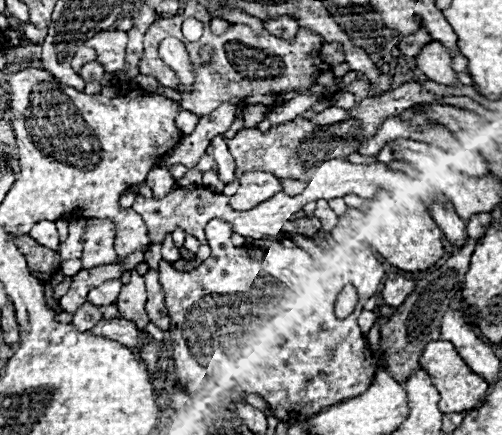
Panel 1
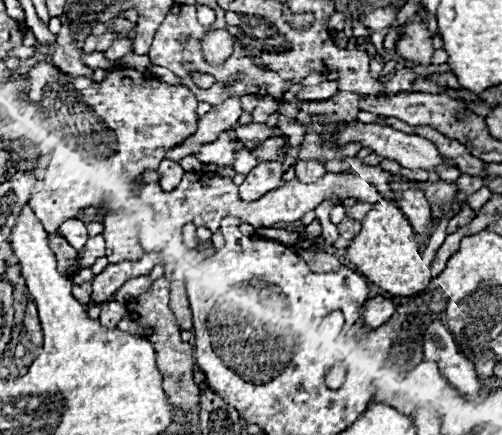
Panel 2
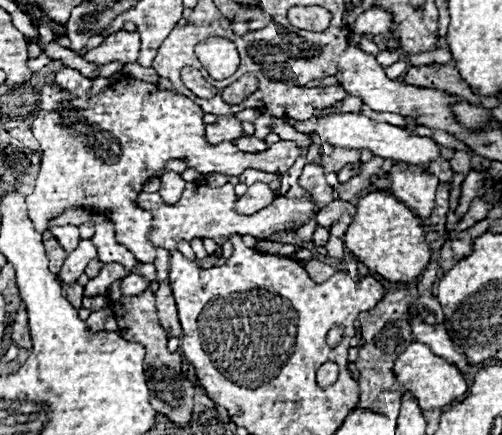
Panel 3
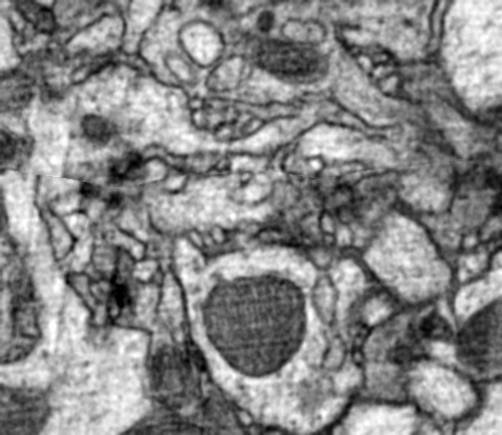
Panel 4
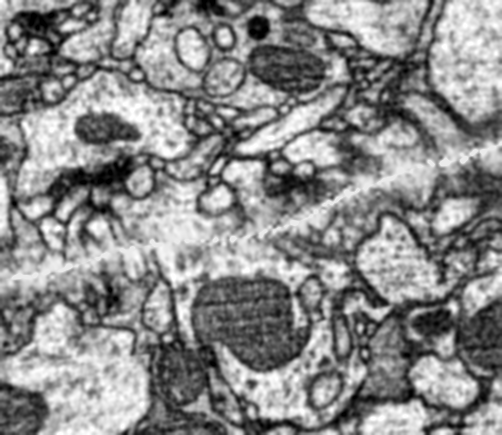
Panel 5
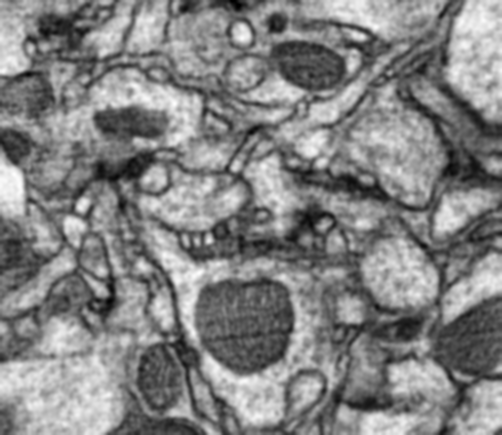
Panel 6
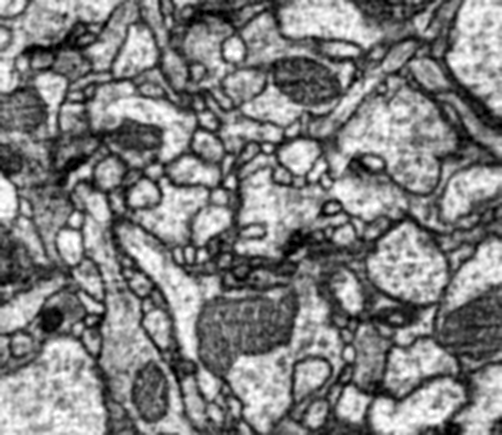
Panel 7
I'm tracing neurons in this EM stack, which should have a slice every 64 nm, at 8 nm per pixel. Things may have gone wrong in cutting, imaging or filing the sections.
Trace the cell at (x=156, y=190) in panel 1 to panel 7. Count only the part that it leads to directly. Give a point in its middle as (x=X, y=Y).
(x=145, y=194)

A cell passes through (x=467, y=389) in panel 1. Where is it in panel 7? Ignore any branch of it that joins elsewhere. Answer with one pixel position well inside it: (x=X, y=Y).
(x=407, y=367)

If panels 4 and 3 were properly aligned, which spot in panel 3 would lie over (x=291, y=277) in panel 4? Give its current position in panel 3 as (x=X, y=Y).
(x=285, y=290)

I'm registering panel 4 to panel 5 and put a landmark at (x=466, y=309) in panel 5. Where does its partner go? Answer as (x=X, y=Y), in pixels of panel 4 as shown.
(x=458, y=314)

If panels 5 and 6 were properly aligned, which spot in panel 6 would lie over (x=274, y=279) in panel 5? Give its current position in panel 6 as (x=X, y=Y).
(x=276, y=279)

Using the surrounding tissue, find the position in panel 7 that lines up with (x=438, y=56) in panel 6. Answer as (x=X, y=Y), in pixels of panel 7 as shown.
(x=445, y=41)

